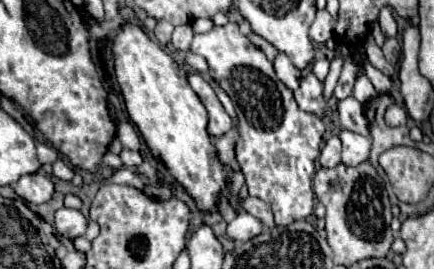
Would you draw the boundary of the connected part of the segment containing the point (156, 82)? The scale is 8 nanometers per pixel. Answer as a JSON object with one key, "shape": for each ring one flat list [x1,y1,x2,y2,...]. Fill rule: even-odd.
{"shape":[[132,23,118,29,114,39,114,63,126,111,150,153,168,167,170,175,186,189,200,211,212,213,220,201,222,189,228,185,228,173,218,161,216,147,206,131,208,113,188,85,186,73,180,71,176,61,166,55,156,41,148,39,148,35]]}

